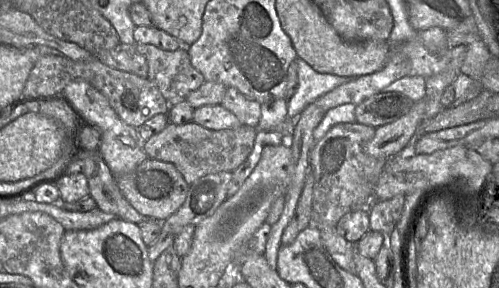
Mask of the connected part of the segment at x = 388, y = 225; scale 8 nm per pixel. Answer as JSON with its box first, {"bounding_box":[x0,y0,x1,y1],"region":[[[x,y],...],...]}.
{"bounding_box":[369,194,405,236],"region":[[[398,194],[388,200],[377,200],[369,206],[370,227],[388,236],[399,221],[405,202],[405,194]]]}

